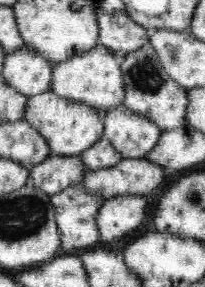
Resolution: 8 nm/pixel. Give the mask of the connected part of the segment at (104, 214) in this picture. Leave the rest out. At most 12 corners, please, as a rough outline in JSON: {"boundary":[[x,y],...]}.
{"boundary":[[115,196],[96,215],[101,241],[135,231],[147,217],[146,196]]}

